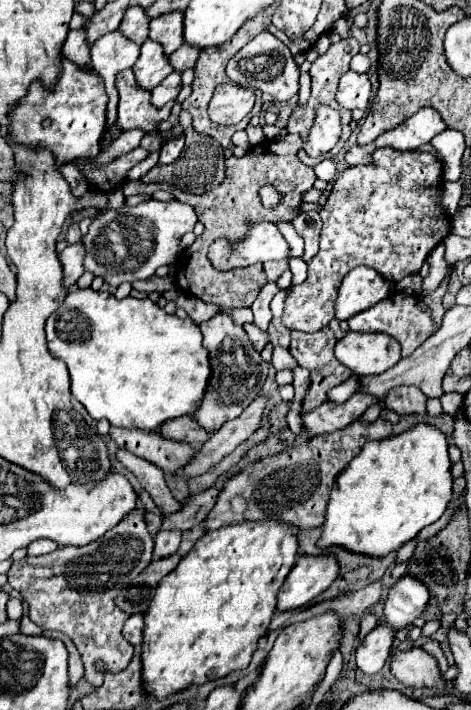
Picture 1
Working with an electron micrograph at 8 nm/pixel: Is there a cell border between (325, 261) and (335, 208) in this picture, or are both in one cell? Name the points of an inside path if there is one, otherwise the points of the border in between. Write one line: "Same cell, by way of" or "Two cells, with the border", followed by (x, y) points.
Same cell, by way of (335, 251), (343, 226)

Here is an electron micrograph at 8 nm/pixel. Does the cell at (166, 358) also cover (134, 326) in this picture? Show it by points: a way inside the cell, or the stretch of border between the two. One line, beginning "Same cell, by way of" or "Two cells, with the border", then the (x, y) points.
Same cell, by way of (151, 345)

